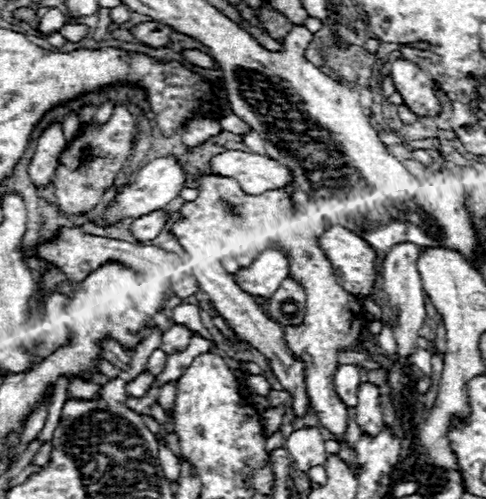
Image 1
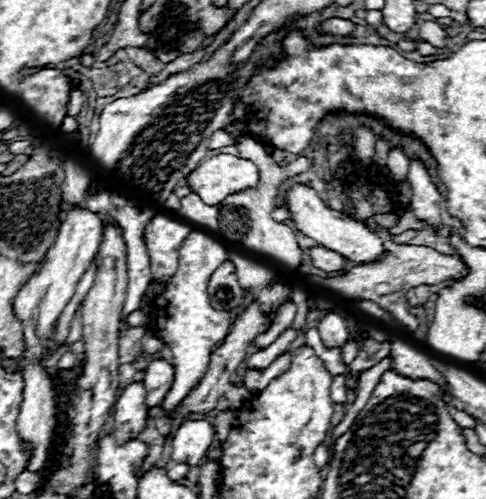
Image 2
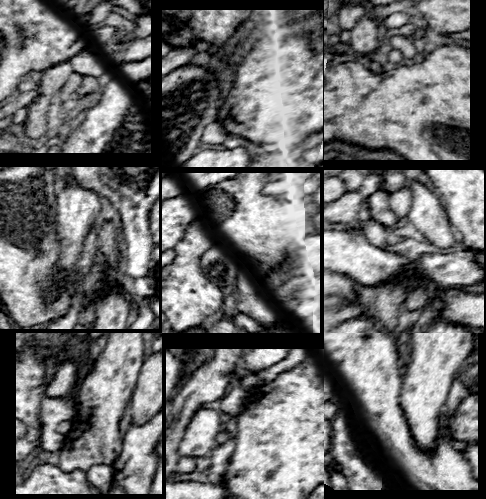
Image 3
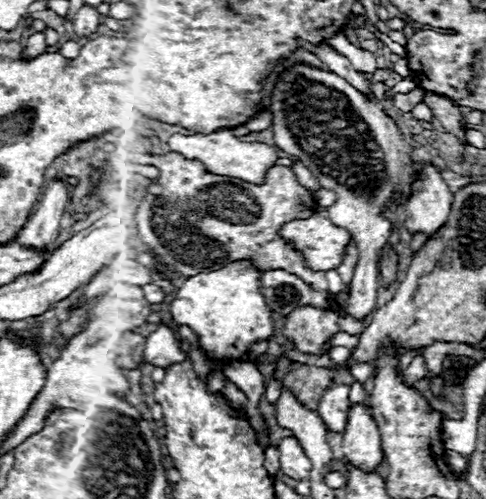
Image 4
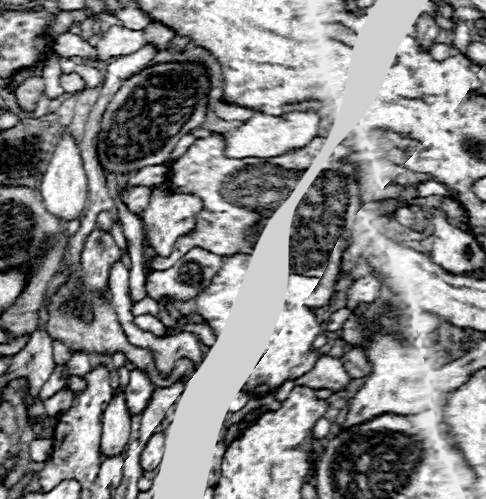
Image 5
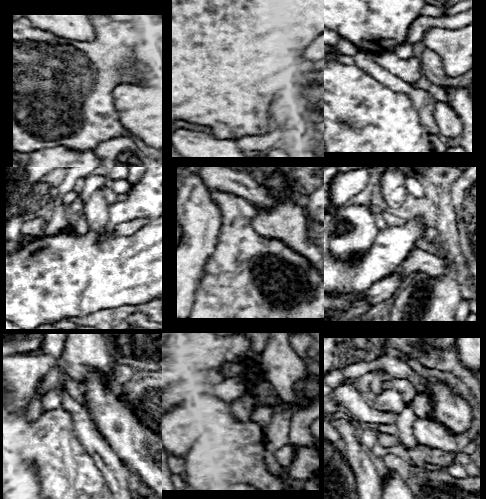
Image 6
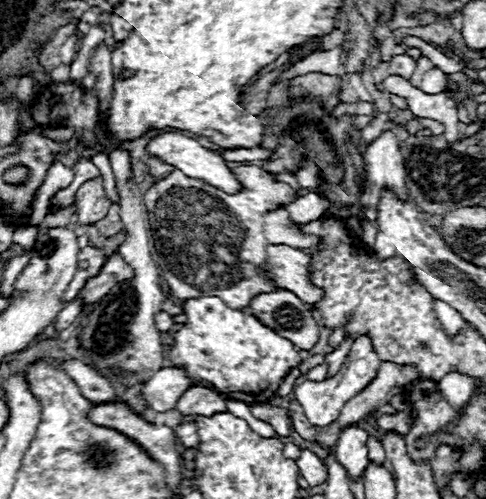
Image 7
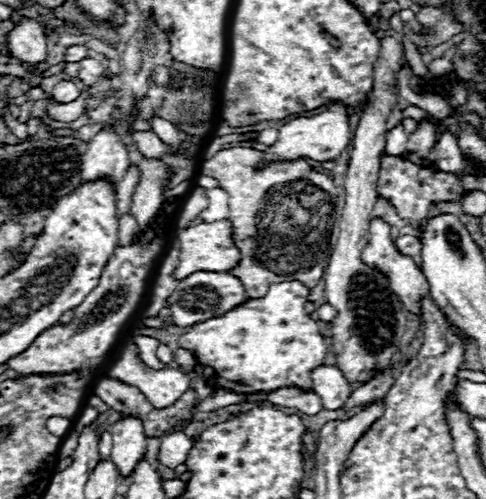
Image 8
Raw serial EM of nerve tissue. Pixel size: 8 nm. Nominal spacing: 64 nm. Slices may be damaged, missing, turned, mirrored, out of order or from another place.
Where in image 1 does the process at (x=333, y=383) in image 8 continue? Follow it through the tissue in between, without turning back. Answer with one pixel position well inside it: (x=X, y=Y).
(x=175, y=341)

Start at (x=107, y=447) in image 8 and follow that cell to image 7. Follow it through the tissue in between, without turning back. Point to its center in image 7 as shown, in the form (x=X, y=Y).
(x=376, y=450)

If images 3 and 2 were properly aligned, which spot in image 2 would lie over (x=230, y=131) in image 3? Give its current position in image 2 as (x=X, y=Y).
(x=240, y=136)

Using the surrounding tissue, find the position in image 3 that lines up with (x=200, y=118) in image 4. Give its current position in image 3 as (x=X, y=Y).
(x=261, y=130)

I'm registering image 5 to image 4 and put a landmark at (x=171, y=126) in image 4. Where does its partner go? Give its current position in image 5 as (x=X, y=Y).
(x=310, y=109)

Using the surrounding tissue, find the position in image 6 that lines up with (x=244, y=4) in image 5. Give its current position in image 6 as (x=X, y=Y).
(x=245, y=33)

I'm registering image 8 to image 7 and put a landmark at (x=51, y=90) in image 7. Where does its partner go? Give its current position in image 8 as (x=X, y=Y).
(x=444, y=76)

